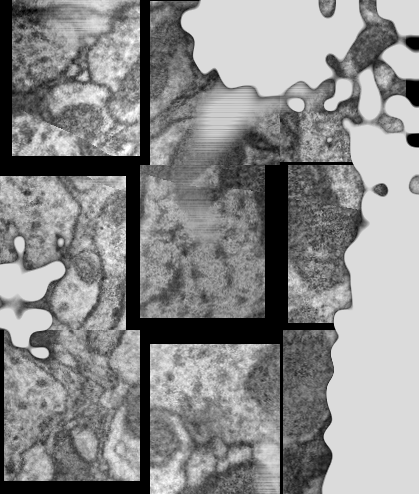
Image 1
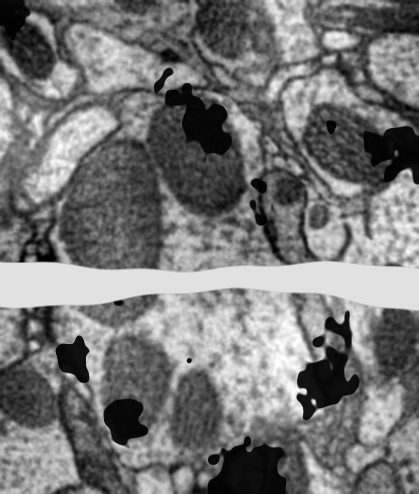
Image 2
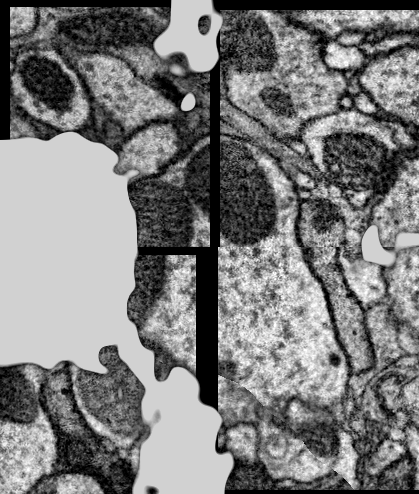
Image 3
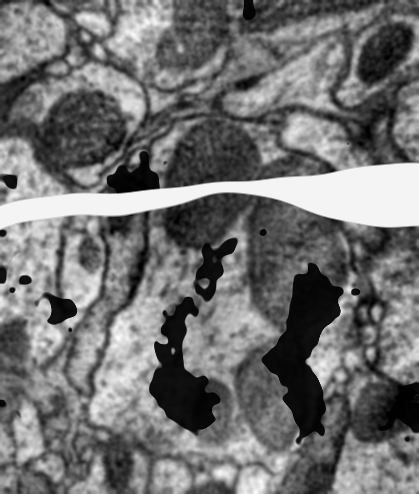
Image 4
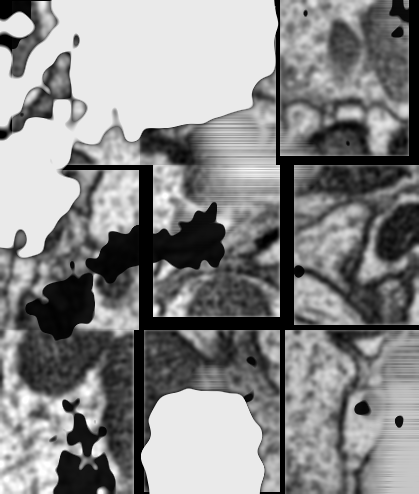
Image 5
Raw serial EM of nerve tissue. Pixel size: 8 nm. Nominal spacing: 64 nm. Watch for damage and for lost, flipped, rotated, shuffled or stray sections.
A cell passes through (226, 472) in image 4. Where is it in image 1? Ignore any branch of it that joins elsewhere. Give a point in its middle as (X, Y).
(239, 455)

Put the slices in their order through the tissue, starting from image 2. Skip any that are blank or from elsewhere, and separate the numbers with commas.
2, 4, 5, 3, 1

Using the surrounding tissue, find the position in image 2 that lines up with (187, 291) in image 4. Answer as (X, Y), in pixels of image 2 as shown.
(221, 249)

